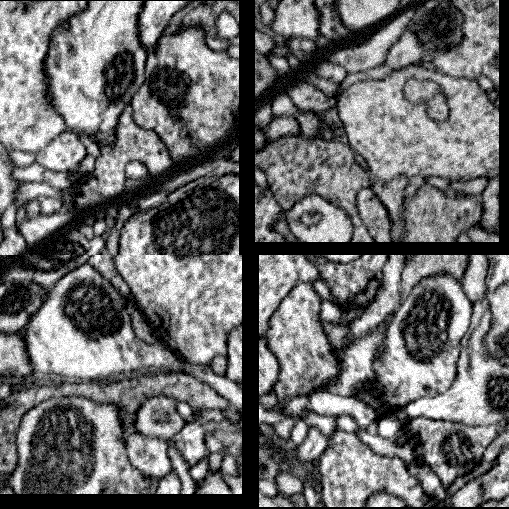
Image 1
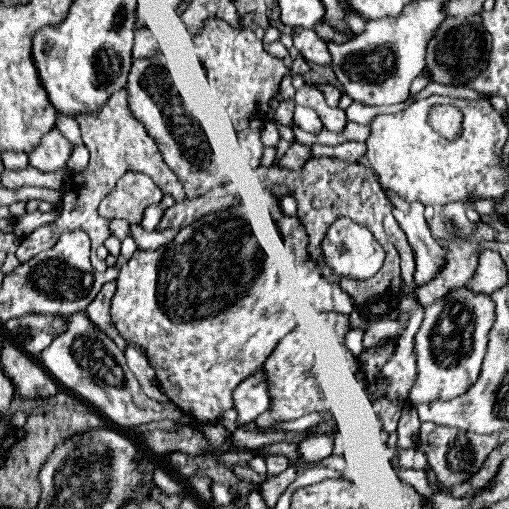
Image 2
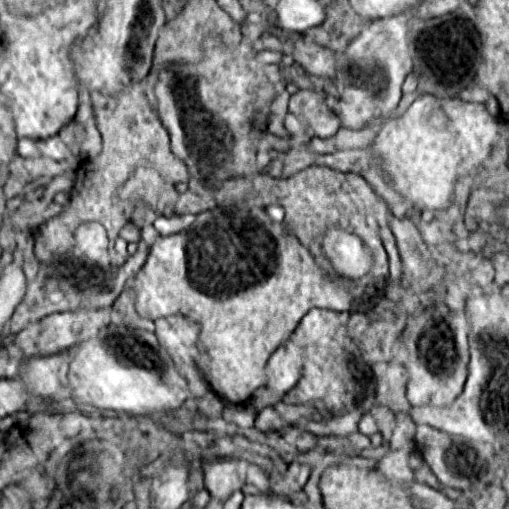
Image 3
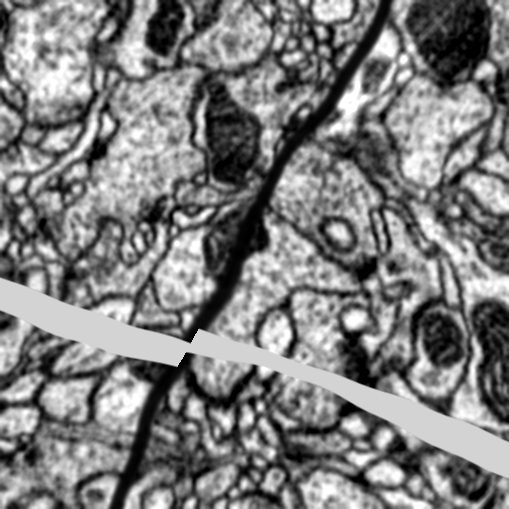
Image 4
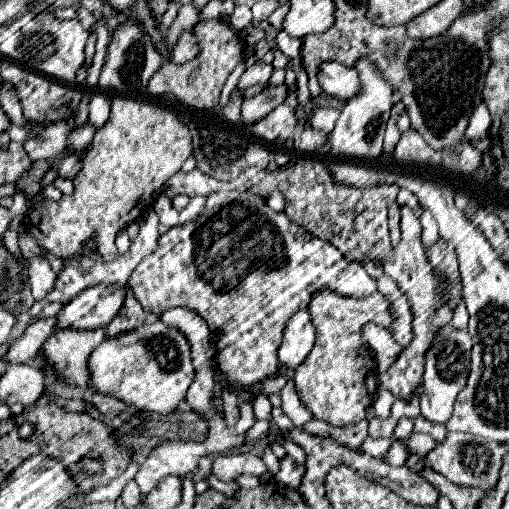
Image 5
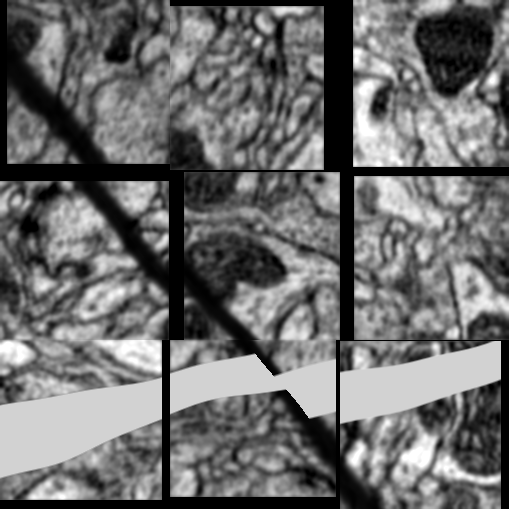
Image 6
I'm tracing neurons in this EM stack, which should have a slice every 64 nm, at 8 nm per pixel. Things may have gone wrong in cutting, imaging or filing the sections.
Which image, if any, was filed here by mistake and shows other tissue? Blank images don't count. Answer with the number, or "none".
none

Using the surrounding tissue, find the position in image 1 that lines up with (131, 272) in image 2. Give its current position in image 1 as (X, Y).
(123, 236)

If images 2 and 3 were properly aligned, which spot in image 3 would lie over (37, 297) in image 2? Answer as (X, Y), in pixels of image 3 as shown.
(59, 298)

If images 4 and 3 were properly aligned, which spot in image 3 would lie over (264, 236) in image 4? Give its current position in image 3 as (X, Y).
(281, 261)

